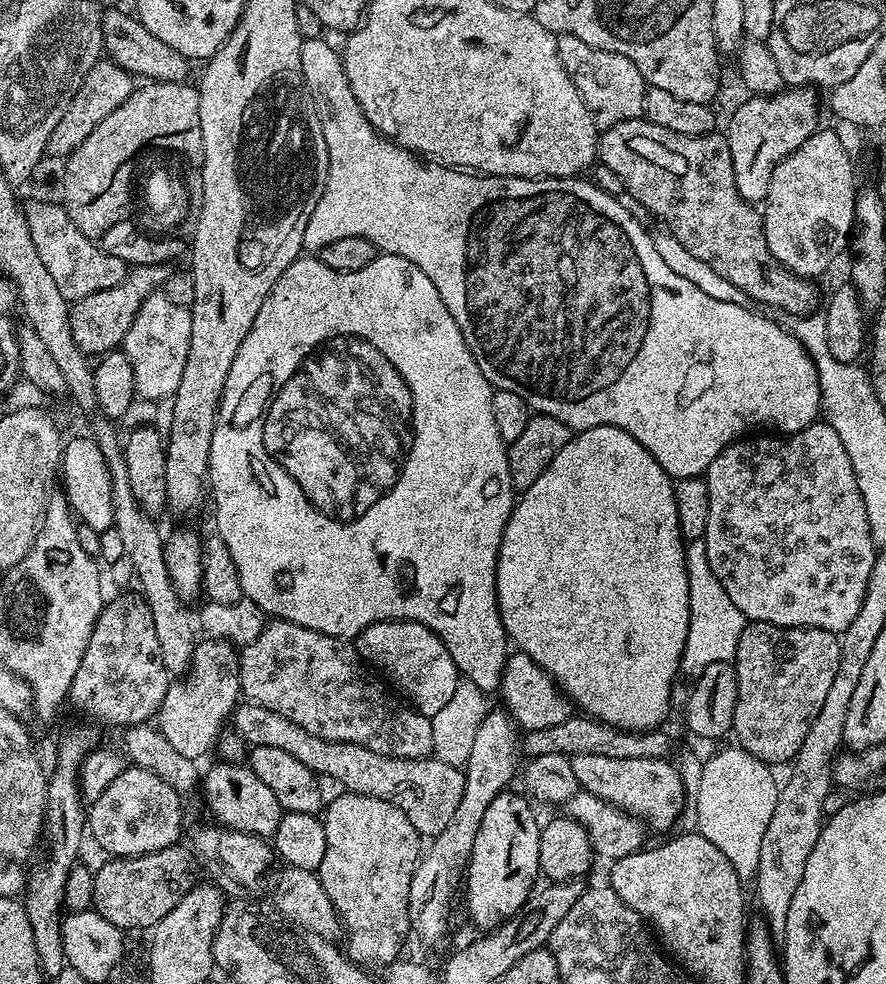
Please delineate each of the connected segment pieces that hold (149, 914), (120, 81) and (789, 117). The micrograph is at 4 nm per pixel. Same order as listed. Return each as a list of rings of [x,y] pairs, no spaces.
[[[177,842],[144,856],[105,859],[105,864],[94,872],[94,911],[121,930],[151,930],[155,924],[162,922],[162,918],[166,918],[166,914],[170,914],[170,910],[174,910],[174,906],[178,906],[178,902],[196,888],[202,876],[196,853],[191,847],[184,845],[183,848],[182,845]]]
[[[101,58],[90,70],[90,74],[86,74],[84,85],[74,94],[70,106],[66,106],[62,122],[54,126],[54,134],[50,134],[48,139],[47,155],[66,158],[71,152],[78,150],[78,146],[82,146],[82,142],[86,142],[88,135],[98,127],[98,122],[102,122],[106,114],[112,113],[118,106],[122,106],[122,102],[126,102],[126,98],[130,98],[133,87],[133,77],[122,65],[116,64],[112,59]]]
[[[788,86],[772,96],[749,95],[732,112],[726,135],[734,162],[734,182],[744,200],[759,205],[768,196],[770,178],[782,158],[794,154],[806,138],[818,131],[820,104],[808,86]]]

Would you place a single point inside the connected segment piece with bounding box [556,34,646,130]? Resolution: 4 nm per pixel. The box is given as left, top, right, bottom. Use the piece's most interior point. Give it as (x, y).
(613, 88)

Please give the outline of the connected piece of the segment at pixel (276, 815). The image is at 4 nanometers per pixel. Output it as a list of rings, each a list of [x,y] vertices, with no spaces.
[[[219,762],[202,776],[202,792],[210,811],[216,815],[215,823],[235,832],[245,832],[251,836],[275,837],[282,809],[278,798],[262,783],[262,778],[240,762]]]

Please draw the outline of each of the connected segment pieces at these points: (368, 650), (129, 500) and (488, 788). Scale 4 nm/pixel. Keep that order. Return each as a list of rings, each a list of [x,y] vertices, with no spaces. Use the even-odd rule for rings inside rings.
[[[379,620],[366,626],[354,643],[360,659],[377,673],[384,672],[383,679],[424,716],[431,718],[438,714],[454,693],[458,681],[454,658],[450,658],[446,646],[425,624],[413,620]]]
[[[100,418],[100,421],[96,424],[96,433],[94,433],[95,442],[102,450],[104,461],[108,466],[108,473],[112,478],[112,527],[118,530],[118,534],[122,534],[122,543],[126,545],[124,554],[130,558],[132,563],[135,583],[137,585],[140,583],[141,589],[139,588],[139,591],[149,606],[150,614],[153,615],[154,631],[158,634],[159,649],[162,650],[162,660],[165,663],[165,668],[173,677],[180,678],[187,673],[188,663],[192,661],[192,655],[198,643],[198,632],[194,627],[194,616],[193,613],[192,616],[188,613],[188,606],[176,593],[176,587],[170,578],[170,570],[166,566],[166,558],[164,557],[165,537],[160,536],[160,528],[156,525],[157,521],[149,516],[146,510],[142,510],[140,504],[134,498],[134,490],[130,486],[130,474],[126,472],[124,445],[121,437],[116,437],[116,428],[112,424],[115,423],[111,419]]]
[[[488,710],[484,721],[478,726],[468,763],[462,768],[462,802],[458,802],[458,810],[454,810],[454,814],[448,817],[446,830],[431,837],[429,844],[432,845],[429,848],[427,845],[412,875],[408,923],[414,936],[424,944],[436,944],[447,934],[448,919],[452,916],[452,899],[456,896],[456,887],[459,884],[461,887],[462,877],[465,875],[474,846],[474,838],[478,834],[478,826],[482,826],[482,814],[486,814],[490,802],[494,802],[497,794],[511,785],[508,783],[515,772],[517,775],[518,765],[522,760],[522,736],[518,731],[518,725],[507,711],[499,711]]]

